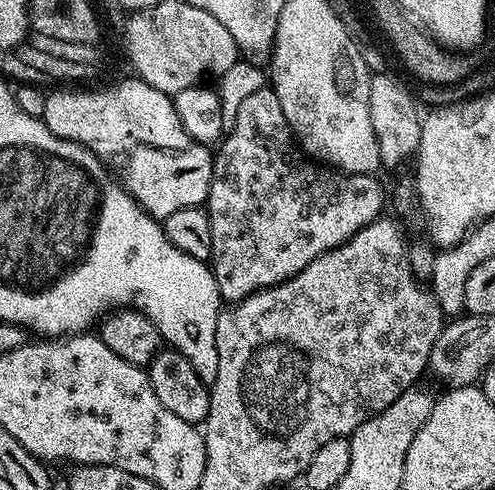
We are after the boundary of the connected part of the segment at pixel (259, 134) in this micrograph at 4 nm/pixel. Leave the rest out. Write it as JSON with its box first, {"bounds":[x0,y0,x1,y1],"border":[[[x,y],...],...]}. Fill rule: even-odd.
{"bounds":[206,88,385,303],"border":[[[270,88],[264,90],[252,90],[236,106],[236,119],[231,119],[231,129],[225,133],[218,149],[214,154],[214,165],[212,168],[212,183],[208,193],[206,209],[210,220],[210,240],[212,241],[212,256],[210,265],[212,275],[216,278],[218,292],[225,303],[240,302],[241,299],[254,293],[255,290],[265,290],[267,286],[276,286],[279,282],[285,282],[306,268],[306,264],[313,262],[318,256],[338,248],[343,242],[348,242],[364,226],[369,226],[377,218],[385,213],[384,190],[376,179],[375,173],[370,174],[346,174],[343,170],[335,169],[327,164],[321,164],[313,160],[300,149],[292,130],[288,127],[286,116],[282,112],[282,104],[278,96]]]}

